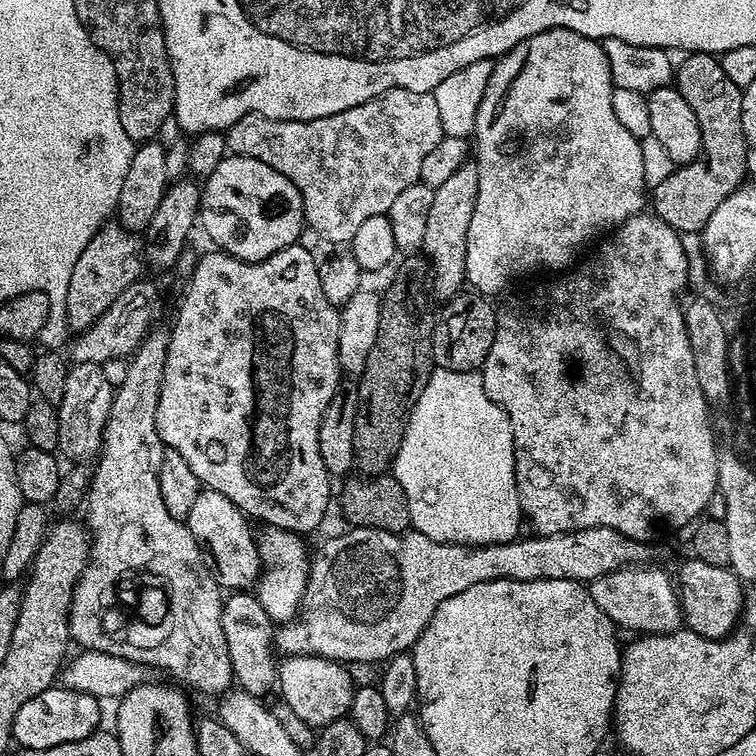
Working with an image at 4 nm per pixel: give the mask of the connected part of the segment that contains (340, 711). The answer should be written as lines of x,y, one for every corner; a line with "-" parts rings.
289,656
278,664
278,692
284,703
294,710
298,717
315,730
330,722
343,720
352,705
354,683
352,676
341,661
327,660
321,656

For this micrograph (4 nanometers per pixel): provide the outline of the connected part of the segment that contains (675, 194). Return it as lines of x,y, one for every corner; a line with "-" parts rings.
704,54
699,58
684,58
684,61
679,61
678,71
674,76
674,86
682,94
682,98
686,98
686,102
692,104
694,110
694,118
698,118
698,126
702,130
702,146
700,147
700,153
696,155
691,162
686,165
677,167
675,172
670,174
670,178
664,179
662,182
658,182
656,188
651,189
650,192
650,204
653,204
655,215
659,216
661,220
665,220
671,228
675,228
677,232
681,234
687,234
695,230
703,229
704,223
710,218
710,214
714,214
714,210
718,210
718,206
722,206
722,202
726,202
726,198
730,195
735,188
740,187
746,179
746,173
748,171
748,143
744,141
744,131
742,130
742,89
738,86
734,86
734,82
730,82
730,78
726,78
726,70
723,63
717,62
716,64
711,55

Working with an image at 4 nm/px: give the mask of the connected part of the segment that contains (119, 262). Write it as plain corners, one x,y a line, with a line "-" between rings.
105,223
87,244
68,279
64,297
69,329
74,332
88,329
118,295
141,277
142,266
144,258
141,239
117,223

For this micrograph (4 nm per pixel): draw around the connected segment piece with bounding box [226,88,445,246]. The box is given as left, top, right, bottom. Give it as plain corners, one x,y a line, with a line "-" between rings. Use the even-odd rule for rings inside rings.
392,88
381,96
326,118
275,120
265,116
243,116
227,128
226,137
227,151
231,155
258,158
266,162
266,166
274,166
278,174
290,178
290,182
298,186
298,194
302,194
305,225
313,228
322,239
344,246
354,238
362,222
374,215
387,216
398,194
419,181
422,161
445,135
442,121
438,119
438,106
430,92

